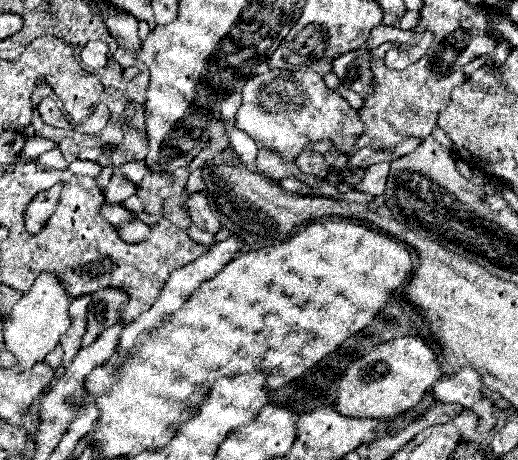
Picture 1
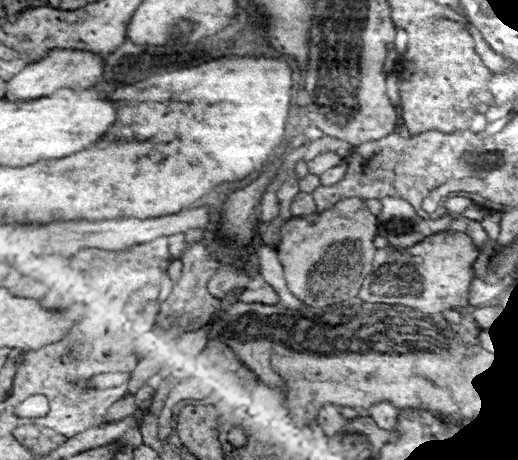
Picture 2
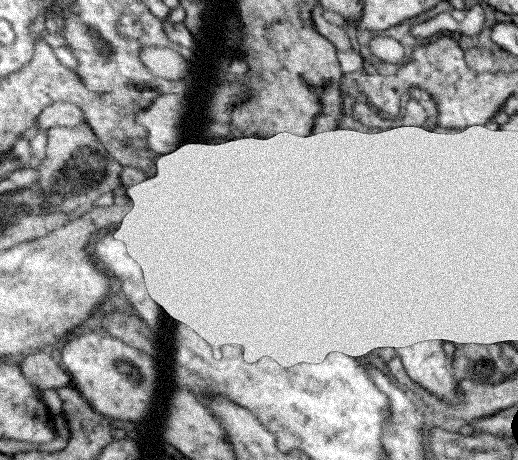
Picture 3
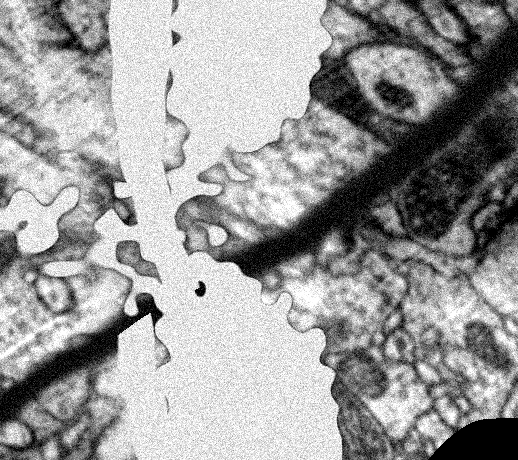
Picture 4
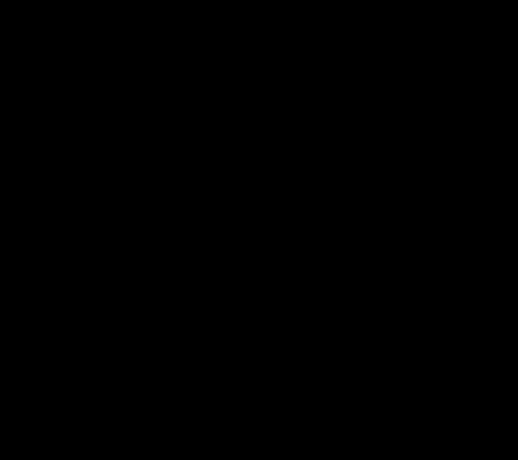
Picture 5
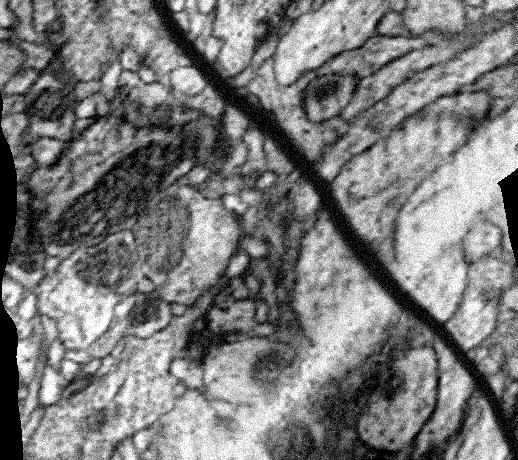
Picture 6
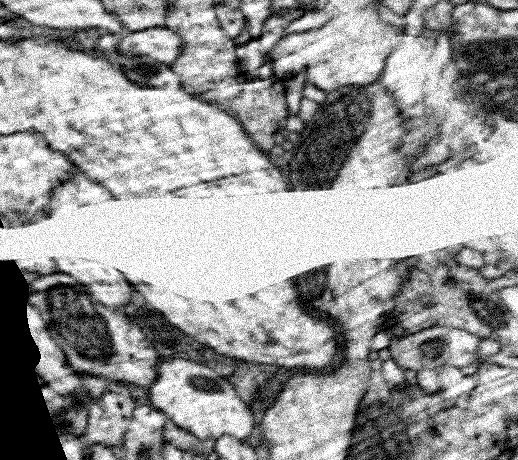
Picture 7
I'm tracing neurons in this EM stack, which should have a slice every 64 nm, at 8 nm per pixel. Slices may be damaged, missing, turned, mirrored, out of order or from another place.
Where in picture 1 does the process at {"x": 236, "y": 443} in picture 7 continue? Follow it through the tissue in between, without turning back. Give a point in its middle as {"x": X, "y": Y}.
{"x": 466, "y": 388}

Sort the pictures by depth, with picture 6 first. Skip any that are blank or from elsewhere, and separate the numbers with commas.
6, 2, 1, 4, 3, 7

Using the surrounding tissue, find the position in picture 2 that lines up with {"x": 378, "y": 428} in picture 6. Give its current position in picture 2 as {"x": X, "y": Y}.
{"x": 225, "y": 2}

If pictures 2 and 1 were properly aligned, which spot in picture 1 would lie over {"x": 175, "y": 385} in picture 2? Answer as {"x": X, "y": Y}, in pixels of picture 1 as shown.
{"x": 94, "y": 131}

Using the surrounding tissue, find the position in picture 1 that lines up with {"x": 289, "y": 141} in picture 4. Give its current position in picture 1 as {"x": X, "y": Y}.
{"x": 257, "y": 344}

